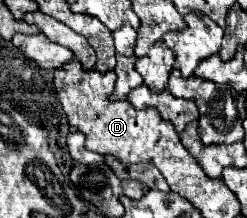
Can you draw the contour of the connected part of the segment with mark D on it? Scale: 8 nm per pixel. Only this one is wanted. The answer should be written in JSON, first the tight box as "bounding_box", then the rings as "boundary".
{"bounding_box":[55,60,161,164],"boundary":[[[77,60],[67,62],[63,68],[55,70],[55,88],[57,88],[57,96],[61,100],[61,106],[69,118],[69,124],[75,126],[79,132],[83,132],[87,136],[85,146],[91,152],[97,154],[113,154],[117,156],[123,164],[137,164],[137,162],[149,162],[151,160],[151,152],[155,146],[155,140],[159,138],[159,122],[161,116],[159,112],[155,112],[155,108],[145,108],[145,110],[135,110],[129,102],[111,102],[109,96],[115,88],[115,72],[97,72],[97,70],[85,70]]]}

